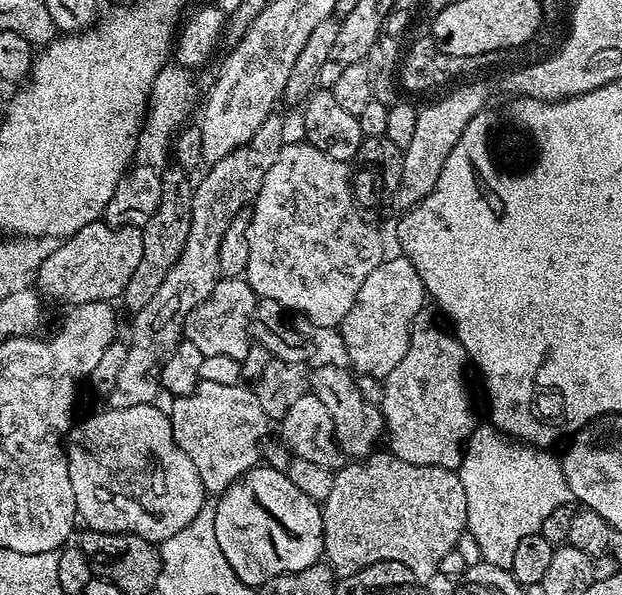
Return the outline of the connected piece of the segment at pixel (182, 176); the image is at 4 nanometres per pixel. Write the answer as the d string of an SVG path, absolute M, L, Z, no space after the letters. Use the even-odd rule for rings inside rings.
M167 167L160 172L161 203L157 203L157 211L142 225L143 242L141 243L141 263L137 263L137 271L133 271L133 279L125 287L121 304L129 311L145 307L153 295L157 295L157 287L165 283L165 275L173 268L173 263L181 259L181 251L185 251L185 241L189 239L189 219L193 219L193 181L189 173L178 167Z

